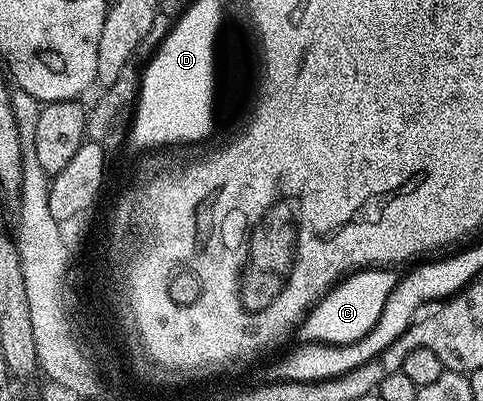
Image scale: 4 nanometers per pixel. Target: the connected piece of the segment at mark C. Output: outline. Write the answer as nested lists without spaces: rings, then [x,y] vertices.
[[[369,266],[346,275],[305,313],[299,325],[300,339],[306,344],[350,344],[363,338],[379,322],[383,306],[387,306],[387,298],[395,290],[399,276],[393,272],[389,266]]]

